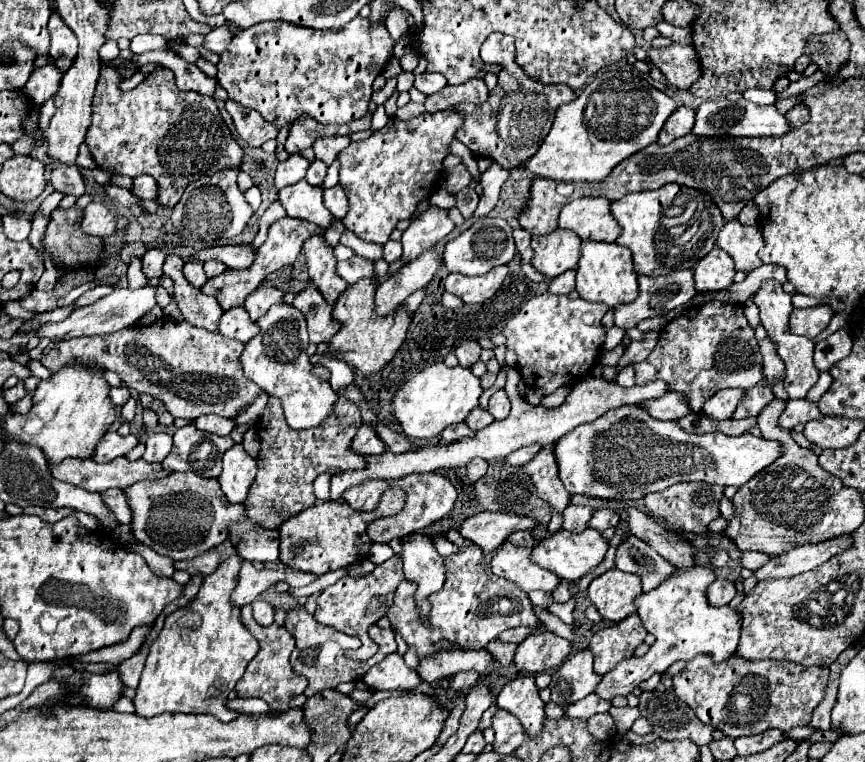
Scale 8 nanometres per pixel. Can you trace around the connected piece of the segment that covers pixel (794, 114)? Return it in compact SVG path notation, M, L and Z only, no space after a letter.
M798 103L794 109L790 109L786 113L786 119L790 121L792 127L802 127L810 119L810 111L808 111L808 107L804 107L804 103Z

